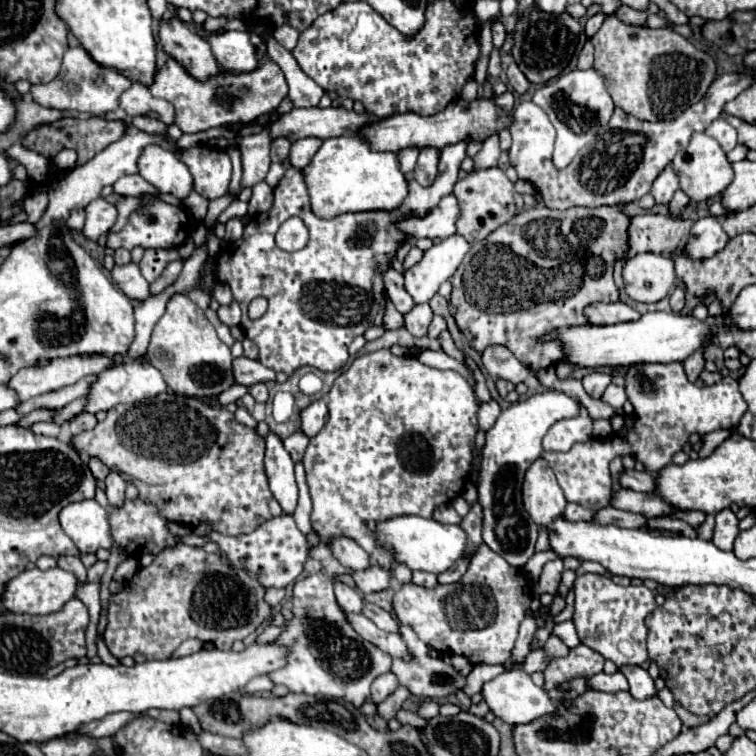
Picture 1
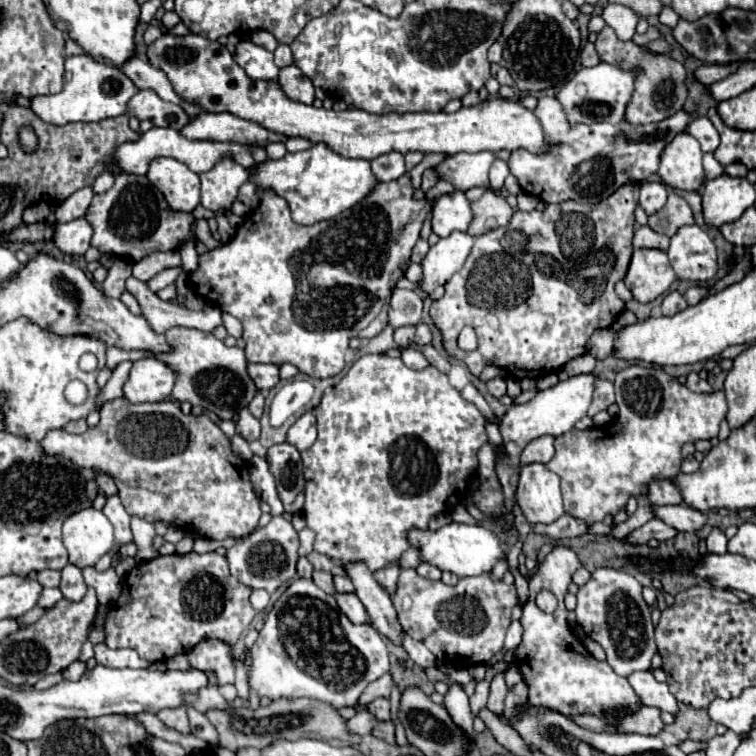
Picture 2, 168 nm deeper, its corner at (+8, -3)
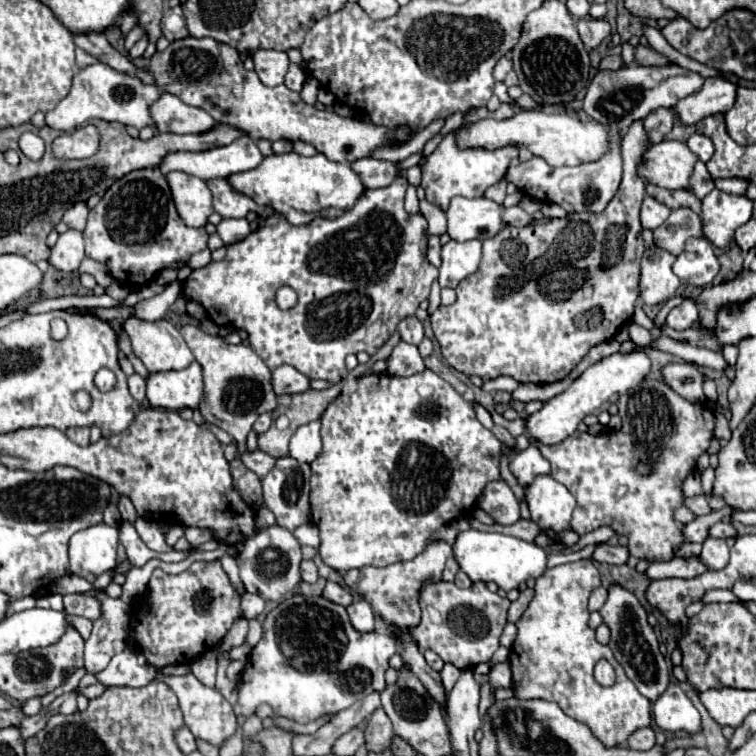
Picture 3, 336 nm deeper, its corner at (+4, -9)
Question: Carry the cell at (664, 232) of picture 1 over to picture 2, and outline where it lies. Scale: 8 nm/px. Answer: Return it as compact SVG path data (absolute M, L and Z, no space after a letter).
M643 225L643 227L635 229L635 237L633 237L635 249L663 249L663 251L667 251L667 245L669 245L669 237L655 233L651 227Z

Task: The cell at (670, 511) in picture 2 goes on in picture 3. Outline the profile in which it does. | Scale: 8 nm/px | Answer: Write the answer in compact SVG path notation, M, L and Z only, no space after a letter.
M719 521L717 525L713 525L713 527L711 527L711 535L713 535L713 537L719 537L719 539L739 537L737 529L733 527L733 523L723 523L723 521Z

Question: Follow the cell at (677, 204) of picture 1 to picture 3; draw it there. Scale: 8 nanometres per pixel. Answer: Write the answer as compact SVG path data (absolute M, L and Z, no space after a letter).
M675 209L667 217L667 221L655 231L655 245L679 255L685 247L685 241L701 235L701 217L691 209Z

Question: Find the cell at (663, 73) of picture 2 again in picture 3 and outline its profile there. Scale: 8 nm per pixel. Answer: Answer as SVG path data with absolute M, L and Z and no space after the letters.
M665 107L647 115L643 119L643 123L645 123L645 131L649 135L649 141L651 143L661 143L669 135L669 131L673 127L673 121L675 121L673 109L665 109Z

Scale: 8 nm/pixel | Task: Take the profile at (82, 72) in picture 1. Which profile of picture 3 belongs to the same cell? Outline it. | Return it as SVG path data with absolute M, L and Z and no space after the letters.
M95 63L75 73L69 95L53 111L47 113L47 125L57 131L73 131L91 119L105 119L133 125L137 129L153 127L155 121L151 119L151 103L155 103L159 95L161 91L157 85L145 85L133 75L123 75L121 71L115 71L105 63Z

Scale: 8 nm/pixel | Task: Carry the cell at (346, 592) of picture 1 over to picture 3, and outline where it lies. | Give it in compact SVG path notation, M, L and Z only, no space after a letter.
M357 599L353 601L349 607L349 617L351 617L351 623L357 631L361 633L367 633L367 631L373 631L375 629L375 613L371 609L371 605L363 599Z

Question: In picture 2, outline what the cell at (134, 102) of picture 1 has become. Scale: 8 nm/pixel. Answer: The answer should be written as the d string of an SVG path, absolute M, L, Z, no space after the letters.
M149 89L139 91L135 97L131 97L127 103L127 115L137 117L139 121L151 119L157 127L173 127L177 131L189 121L187 113L179 105L159 99L159 95Z

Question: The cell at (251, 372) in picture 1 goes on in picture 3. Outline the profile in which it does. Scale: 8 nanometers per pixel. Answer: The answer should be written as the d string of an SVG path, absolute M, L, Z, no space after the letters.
M281 365L277 369L273 369L273 387L277 395L283 393L303 393L307 389L311 389L311 379L299 371L295 371L295 367L289 365Z

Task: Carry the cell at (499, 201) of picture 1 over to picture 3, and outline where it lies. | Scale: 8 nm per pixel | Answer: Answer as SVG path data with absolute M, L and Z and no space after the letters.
M509 207L509 209L505 209L503 221L507 225L513 225L513 227L525 227L533 221L533 217L529 213L525 213L521 207Z

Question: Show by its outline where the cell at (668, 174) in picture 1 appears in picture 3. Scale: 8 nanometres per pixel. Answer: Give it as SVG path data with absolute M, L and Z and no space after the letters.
M647 195L643 199L643 205L641 205L641 225L645 229L653 231L653 229L657 229L659 225L665 223L669 213L671 213L671 209L667 209L663 203L659 203L659 201L655 201L653 197Z

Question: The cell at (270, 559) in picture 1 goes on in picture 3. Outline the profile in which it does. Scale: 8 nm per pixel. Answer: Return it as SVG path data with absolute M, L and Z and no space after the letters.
M273 525L265 531L255 533L251 539L245 541L245 549L237 555L237 565L241 571L241 581L247 589L247 593L259 595L265 601L277 601L285 593L291 593L299 581L299 563L301 563L301 549L299 541L293 537L291 531Z

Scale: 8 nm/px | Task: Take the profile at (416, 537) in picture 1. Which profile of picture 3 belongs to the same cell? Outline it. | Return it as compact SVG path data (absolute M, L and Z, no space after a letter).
M463 531L459 533L457 541L453 543L453 553L461 565L461 569L473 581L493 581L503 591L517 589L529 577L539 579L547 571L547 551L537 545L517 537L509 537L503 533L483 533L483 531Z

